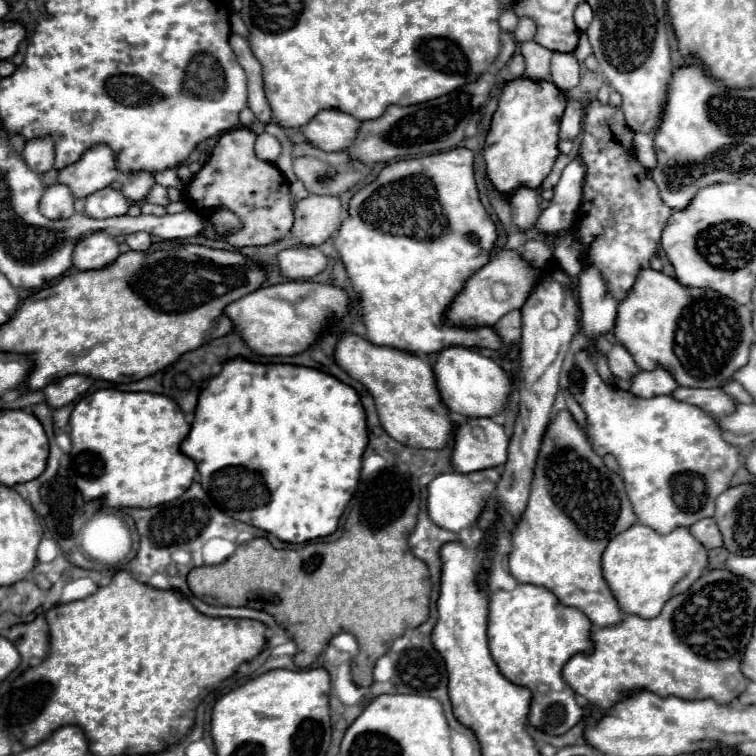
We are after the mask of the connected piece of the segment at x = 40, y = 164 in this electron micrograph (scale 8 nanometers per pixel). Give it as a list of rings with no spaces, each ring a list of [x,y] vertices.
[[[50,137],[26,141],[26,147],[24,147],[22,155],[24,155],[24,161],[28,163],[28,167],[32,167],[32,171],[42,175],[48,169],[52,169],[52,163],[54,163],[54,143],[52,143]]]

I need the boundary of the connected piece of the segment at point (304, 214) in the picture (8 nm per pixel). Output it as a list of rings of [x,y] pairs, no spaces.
[[[310,195],[294,203],[294,227],[292,235],[308,247],[322,245],[340,229],[342,203],[338,197]]]

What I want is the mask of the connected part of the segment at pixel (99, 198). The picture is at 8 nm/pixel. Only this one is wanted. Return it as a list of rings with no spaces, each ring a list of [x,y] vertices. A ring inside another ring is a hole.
[[[112,187],[100,189],[86,197],[84,213],[92,215],[92,219],[110,219],[116,215],[126,215],[130,203],[124,199],[124,195]]]

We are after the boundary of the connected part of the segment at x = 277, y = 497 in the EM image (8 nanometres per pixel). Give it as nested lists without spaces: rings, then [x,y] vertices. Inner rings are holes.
[[[234,357],[234,359],[224,363],[220,375],[212,377],[208,381],[206,389],[200,393],[192,429],[190,429],[188,437],[184,439],[184,443],[180,445],[180,451],[184,451],[184,455],[194,459],[198,473],[202,477],[200,485],[216,501],[220,511],[224,511],[226,515],[230,515],[238,521],[244,521],[244,523],[254,525],[258,529],[264,529],[264,531],[272,533],[274,537],[278,537],[280,541],[306,543],[306,541],[312,541],[318,537],[328,537],[338,529],[338,521],[340,521],[348,501],[352,499],[352,495],[356,491],[356,485],[360,479],[360,469],[362,469],[362,455],[364,455],[366,445],[368,445],[366,411],[360,403],[358,393],[350,385],[346,385],[346,383],[338,381],[336,377],[326,375],[318,369],[310,369],[310,367],[280,365],[280,363],[252,363],[252,361],[246,361],[242,357]]]

